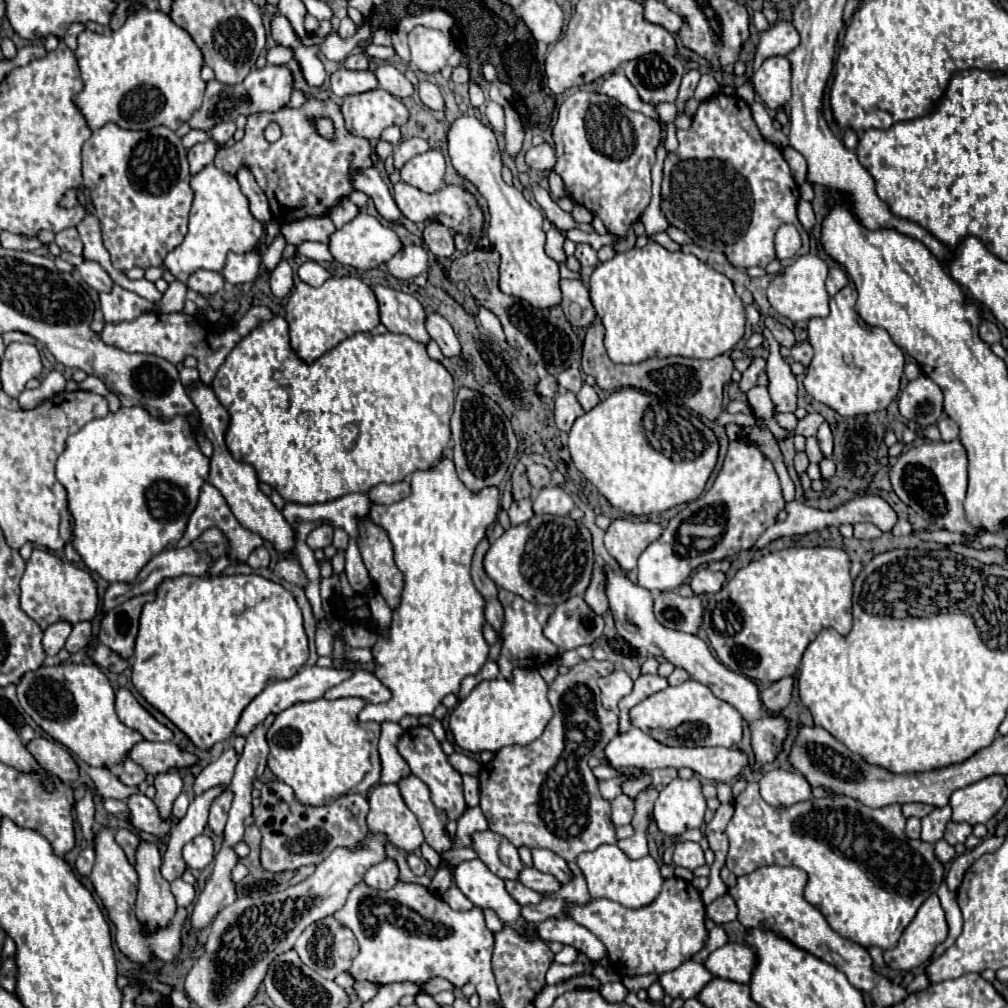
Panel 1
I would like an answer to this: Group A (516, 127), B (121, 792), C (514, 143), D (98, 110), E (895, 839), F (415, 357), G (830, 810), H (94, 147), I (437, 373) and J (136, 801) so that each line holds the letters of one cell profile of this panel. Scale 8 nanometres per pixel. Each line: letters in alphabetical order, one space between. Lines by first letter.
A C
B
D
E G
F I
H
J

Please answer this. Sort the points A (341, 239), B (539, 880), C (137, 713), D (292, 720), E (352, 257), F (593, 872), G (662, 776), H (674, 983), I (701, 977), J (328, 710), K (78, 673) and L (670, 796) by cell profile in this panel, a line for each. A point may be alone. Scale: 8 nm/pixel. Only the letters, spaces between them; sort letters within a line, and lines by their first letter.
A E
B
C
D J
F
G
H I
K
L

